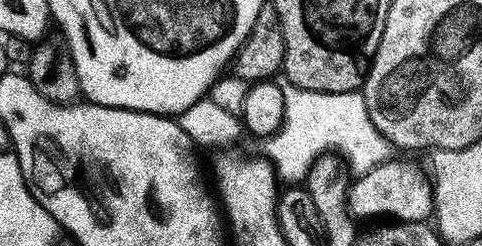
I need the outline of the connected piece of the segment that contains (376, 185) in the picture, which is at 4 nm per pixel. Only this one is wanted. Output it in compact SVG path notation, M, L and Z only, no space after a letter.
M391 160L382 162L378 166L373 166L367 174L360 174L349 183L346 199L350 205L351 215L355 219L378 218L374 220L393 220L394 222L426 222L434 213L434 187L431 179L427 177L418 166L413 166L410 162L397 162Z

